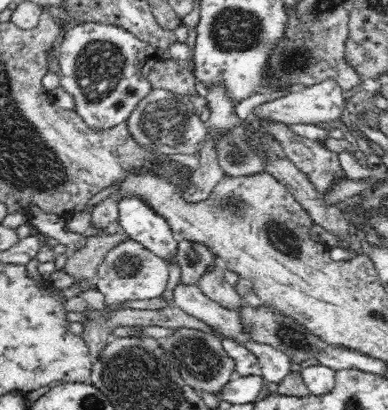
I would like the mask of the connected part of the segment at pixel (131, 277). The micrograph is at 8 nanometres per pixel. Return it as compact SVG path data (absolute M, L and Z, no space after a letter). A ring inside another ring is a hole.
M127 239L108 251L104 261L98 267L94 283L97 290L103 293L106 304L130 302L134 300L157 299L166 289L169 279L167 263L158 258L152 251L144 248L138 241Z

